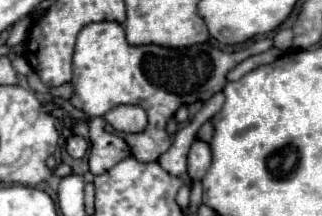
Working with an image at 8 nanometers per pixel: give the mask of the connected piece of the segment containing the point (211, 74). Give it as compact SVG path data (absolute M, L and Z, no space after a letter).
M103 21L103 23L93 23L87 25L85 29L81 29L77 43L75 43L75 55L73 55L73 87L75 93L71 97L73 107L81 109L87 117L101 117L107 111L111 111L117 105L139 105L147 111L147 119L149 125L145 131L141 133L117 133L119 137L123 137L131 151L133 157L137 157L139 161L157 161L161 153L165 153L171 147L171 139L165 139L165 125L167 121L175 115L175 111L179 109L179 105L191 105L197 101L207 101L209 97L213 97L223 85L225 85L225 75L229 69L233 69L235 65L239 65L243 59L247 59L249 55L257 55L263 53L267 49L273 47L273 39L261 39L255 41L251 47L239 51L239 53L227 53L227 51L219 51L217 47L211 47L207 43L201 45L193 45L187 49L163 49L157 45L143 45L143 47L131 47L125 39L125 31L119 23L115 21Z

